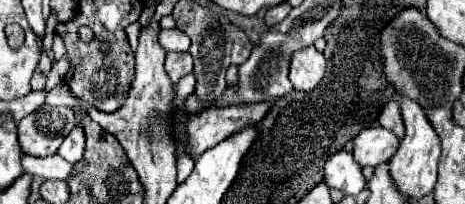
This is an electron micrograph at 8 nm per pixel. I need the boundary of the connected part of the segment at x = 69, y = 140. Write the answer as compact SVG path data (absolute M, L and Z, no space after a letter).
M73 128L71 134L67 134L67 138L63 140L61 148L59 148L59 154L71 162L71 164L77 164L81 158L83 158L83 150L85 150L85 134L81 128Z

